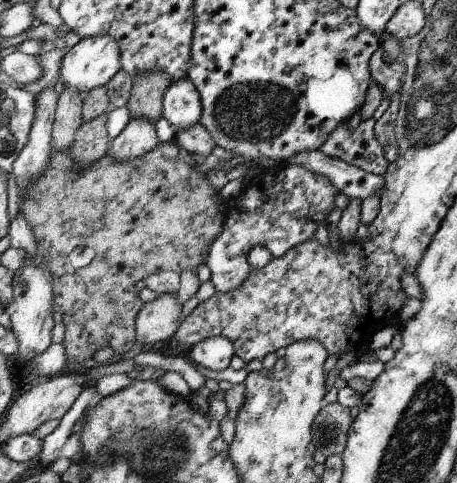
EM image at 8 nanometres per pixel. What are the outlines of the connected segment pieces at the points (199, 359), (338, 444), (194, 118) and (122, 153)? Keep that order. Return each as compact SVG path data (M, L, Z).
M225 336L204 338L198 345L192 346L190 359L208 370L226 370L230 366L230 360L234 358L235 350L232 341Z
M338 402L324 406L319 410L319 414L314 418L311 426L316 450L321 451L326 458L341 455L347 449L352 424L352 414L347 406L342 406Z
M187 78L172 81L163 97L163 117L178 131L199 124L202 114L202 96L195 83Z
M131 118L124 130L111 141L110 148L107 150L108 156L114 156L116 160L128 161L130 158L138 158L150 153L159 145L158 131L154 130L152 122L144 118Z

